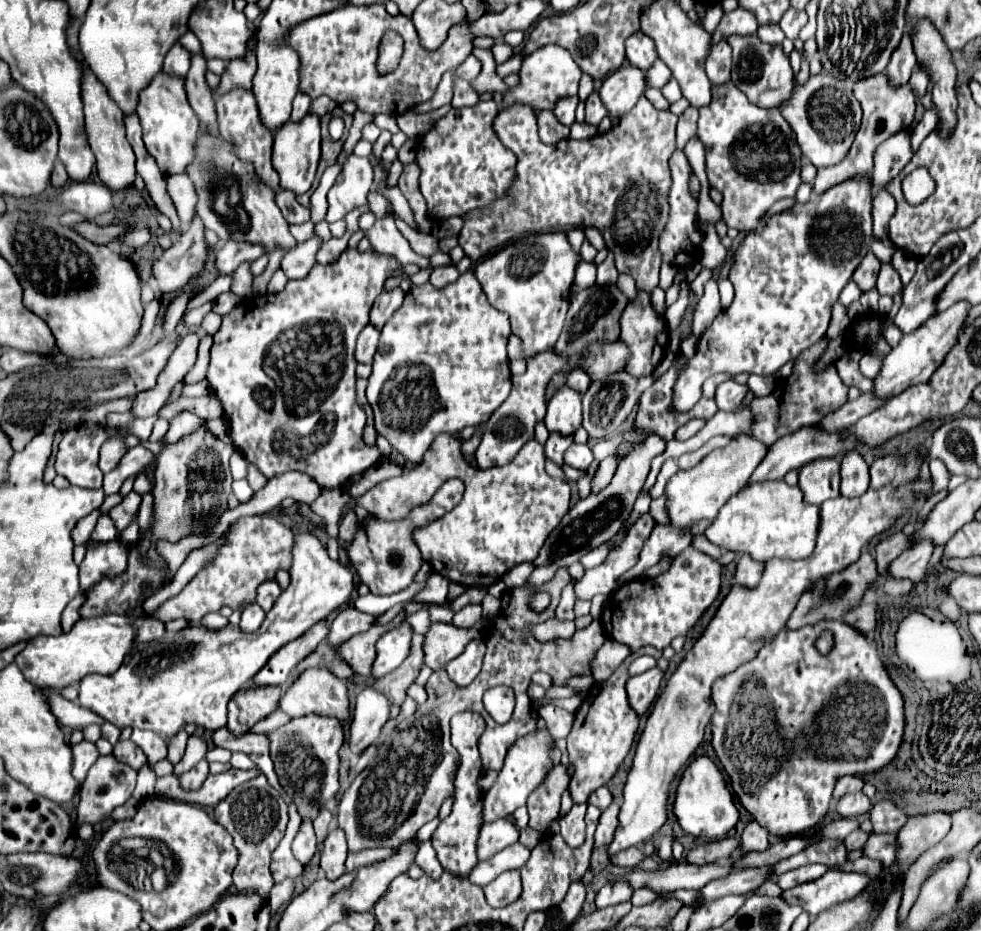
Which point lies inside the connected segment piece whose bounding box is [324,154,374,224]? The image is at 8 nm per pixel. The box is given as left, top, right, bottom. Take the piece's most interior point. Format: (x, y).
(350, 190)

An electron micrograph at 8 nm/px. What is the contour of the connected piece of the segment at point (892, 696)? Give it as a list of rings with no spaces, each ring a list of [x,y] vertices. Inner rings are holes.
[[[842,620],[838,622],[820,622],[816,626],[804,626],[800,630],[780,630],[780,634],[774,638],[774,642],[770,642],[768,646],[764,646],[758,656],[748,662],[738,666],[734,672],[730,672],[728,676],[722,676],[720,680],[716,680],[714,690],[712,690],[712,700],[716,704],[716,712],[712,716],[712,746],[716,750],[716,756],[722,764],[722,768],[726,770],[732,790],[738,796],[740,804],[750,812],[750,816],[762,826],[766,828],[770,834],[774,836],[792,836],[792,834],[802,834],[810,828],[814,828],[816,824],[820,824],[828,812],[828,804],[832,798],[832,790],[838,778],[846,776],[846,774],[864,774],[864,772],[874,772],[880,770],[882,766],[890,764],[892,758],[898,752],[898,746],[902,742],[902,732],[904,732],[904,714],[902,714],[902,694],[896,690],[896,686],[892,684],[880,656],[876,650],[874,642],[868,642],[858,630],[846,626]],[[830,630],[834,634],[834,646],[828,654],[820,654],[816,650],[816,640],[822,632]]]

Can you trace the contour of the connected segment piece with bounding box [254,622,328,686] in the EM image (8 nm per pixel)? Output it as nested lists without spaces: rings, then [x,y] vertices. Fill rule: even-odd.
[[[318,622],[318,626],[314,626],[314,630],[308,630],[306,634],[302,634],[302,638],[298,638],[298,642],[290,642],[290,646],[282,646],[282,650],[278,650],[278,654],[274,654],[268,664],[254,676],[254,684],[262,686],[262,684],[284,684],[288,680],[288,674],[292,672],[292,668],[306,658],[320,642],[324,642],[328,636],[328,624],[326,622]]]

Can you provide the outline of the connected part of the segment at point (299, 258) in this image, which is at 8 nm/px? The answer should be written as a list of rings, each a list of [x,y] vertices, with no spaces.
[[[310,238],[308,242],[298,244],[294,252],[290,250],[290,254],[286,254],[282,258],[284,274],[288,278],[304,278],[310,272],[310,268],[314,266],[314,262],[316,262],[314,256],[316,256],[320,246],[322,246],[320,238]]]

